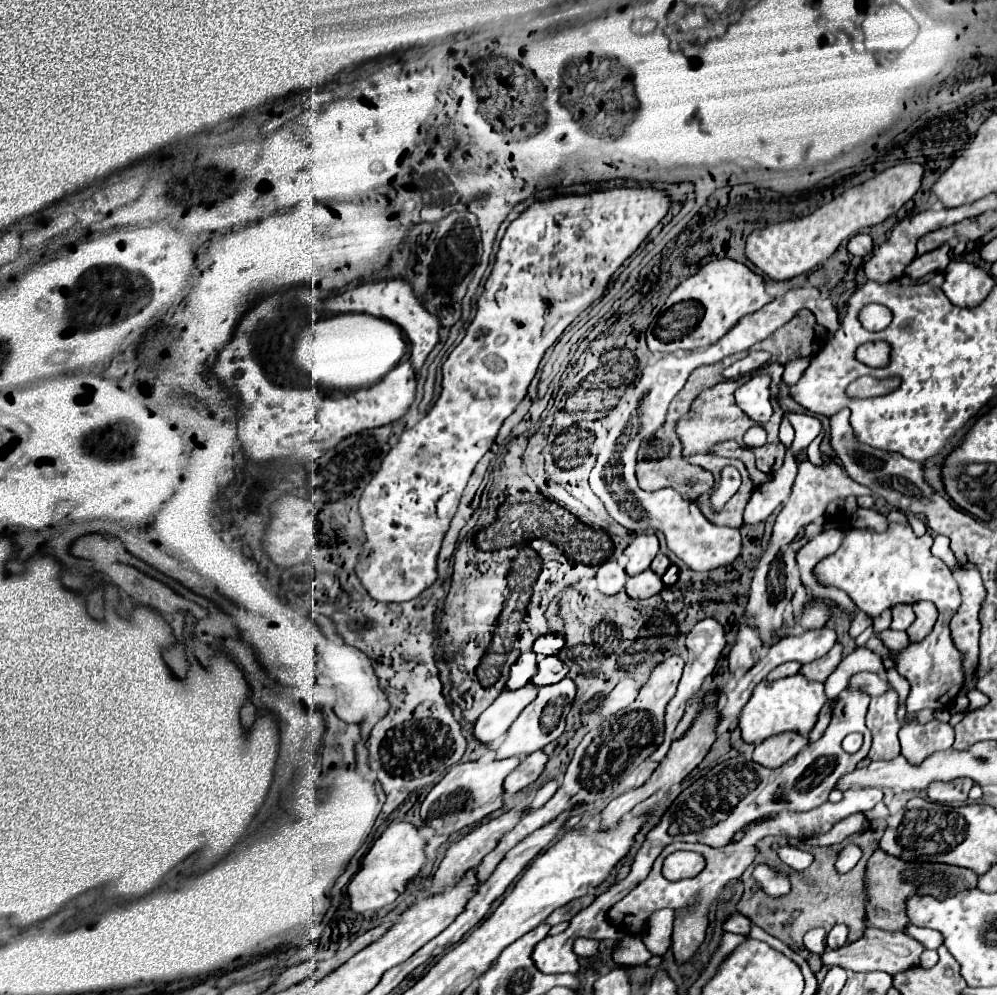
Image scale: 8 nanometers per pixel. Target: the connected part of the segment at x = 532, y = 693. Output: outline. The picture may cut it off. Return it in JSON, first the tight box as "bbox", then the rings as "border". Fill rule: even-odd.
{"bbox":[474,687,536,750],"border":[[[522,687],[518,691],[504,691],[474,723],[474,737],[478,743],[496,750],[508,734],[508,727],[520,715],[520,711],[536,697],[536,687]]]}

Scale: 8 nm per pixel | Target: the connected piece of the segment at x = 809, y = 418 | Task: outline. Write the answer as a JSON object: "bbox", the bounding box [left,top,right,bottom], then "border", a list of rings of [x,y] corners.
{"bbox":[784,411,822,456],"border":[[[784,411],[786,419],[794,427],[795,438],[792,443],[792,452],[797,456],[804,448],[807,448],[815,436],[822,431],[821,422],[811,414],[798,414]]]}

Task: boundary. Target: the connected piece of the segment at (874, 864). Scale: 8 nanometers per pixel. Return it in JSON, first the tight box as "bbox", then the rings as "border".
{"bbox":[866,849,976,931],"border":[[[876,849],[866,865],[866,899],[868,899],[866,923],[878,929],[900,931],[908,925],[902,903],[910,895],[946,897],[946,895],[954,895],[956,891],[966,891],[972,887],[976,887],[976,873],[970,869],[942,865],[942,863],[908,863],[884,853],[882,849]]]}

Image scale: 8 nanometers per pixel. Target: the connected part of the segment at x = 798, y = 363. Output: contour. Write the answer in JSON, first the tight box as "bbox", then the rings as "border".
{"bbox":[782,359,808,385],"border":[[[796,359],[794,363],[788,363],[786,367],[784,367],[784,375],[782,375],[782,379],[784,379],[784,383],[786,385],[792,385],[792,383],[796,383],[796,379],[802,375],[802,371],[804,371],[804,367],[808,367],[808,359]]]}

